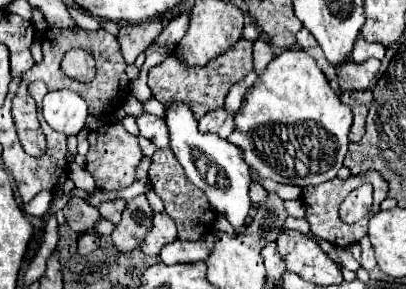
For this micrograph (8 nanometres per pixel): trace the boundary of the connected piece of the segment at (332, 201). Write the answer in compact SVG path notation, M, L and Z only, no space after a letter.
M364 171L364 173L360 173L360 175L348 177L346 181L342 181L342 179L336 177L336 179L332 179L332 181L322 183L322 185L304 189L302 201L304 201L304 205L306 205L306 219L310 221L310 229L314 231L314 235L318 235L318 237L330 241L330 243L336 245L336 247L348 247L348 245L352 245L352 243L356 243L356 241L360 241L360 239L364 237L364 233L366 233L366 229L368 229L368 219L361 219L358 223L354 223L354 225L346 225L346 223L340 219L340 215L338 215L338 209L340 209L340 203L344 201L344 197L346 197L352 189L360 187L362 183L370 183L373 187L373 204L370 213L374 215L376 211L380 211L380 203L382 203L382 201L386 199L386 195L388 195L388 183L386 183L386 181L382 179L382 175L376 173L376 171Z

